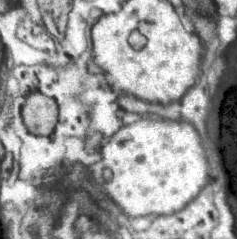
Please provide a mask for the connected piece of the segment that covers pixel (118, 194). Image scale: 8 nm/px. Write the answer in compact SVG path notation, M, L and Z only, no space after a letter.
M140 119L132 125L124 125L110 143L102 147L102 159L90 165L92 179L104 187L110 199L128 215L170 215L188 205L206 185L206 153L198 131L188 121L162 121L162 119Z

